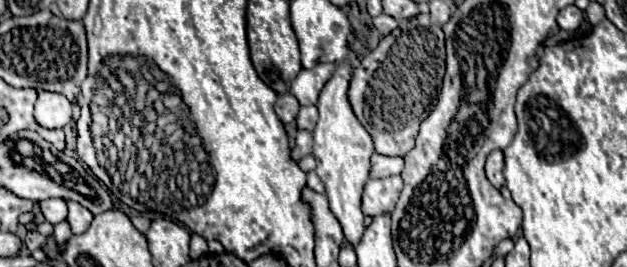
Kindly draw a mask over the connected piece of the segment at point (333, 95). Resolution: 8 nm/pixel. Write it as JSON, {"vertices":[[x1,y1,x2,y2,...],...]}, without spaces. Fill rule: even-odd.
{"vertices":[[337,63,331,79,319,93,317,109,319,121,313,131,313,155,319,161,319,179,325,183,325,193,329,197,331,211,339,219,345,239,355,245,363,235,363,213,361,213,361,193,363,185,369,179,369,157,373,155,373,141,365,127,355,117,347,91,351,83,349,63]]}

